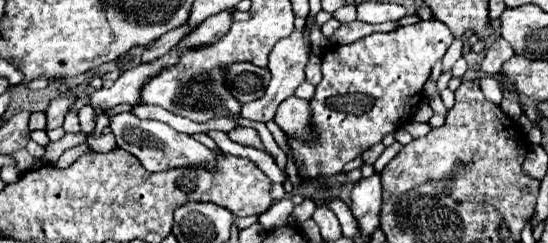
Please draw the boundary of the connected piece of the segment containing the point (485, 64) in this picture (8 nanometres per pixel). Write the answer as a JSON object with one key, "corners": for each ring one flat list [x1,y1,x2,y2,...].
{"corners":[[502,37,495,38,492,44,487,48,485,60,481,62,481,72,485,74,497,74,511,56,515,54,512,46]]}

